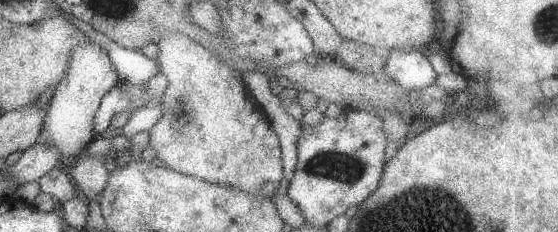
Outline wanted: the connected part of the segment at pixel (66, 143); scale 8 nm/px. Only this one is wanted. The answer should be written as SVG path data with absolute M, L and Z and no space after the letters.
M83 34L83 40L77 42L69 50L67 58L67 70L63 78L59 80L57 87L48 97L49 108L45 112L45 122L41 132L37 136L36 142L41 144L51 144L57 148L61 160L69 162L85 146L92 141L96 135L93 133L93 118L99 107L101 98L117 84L117 74L114 66L109 61L107 51L91 41L86 34Z

